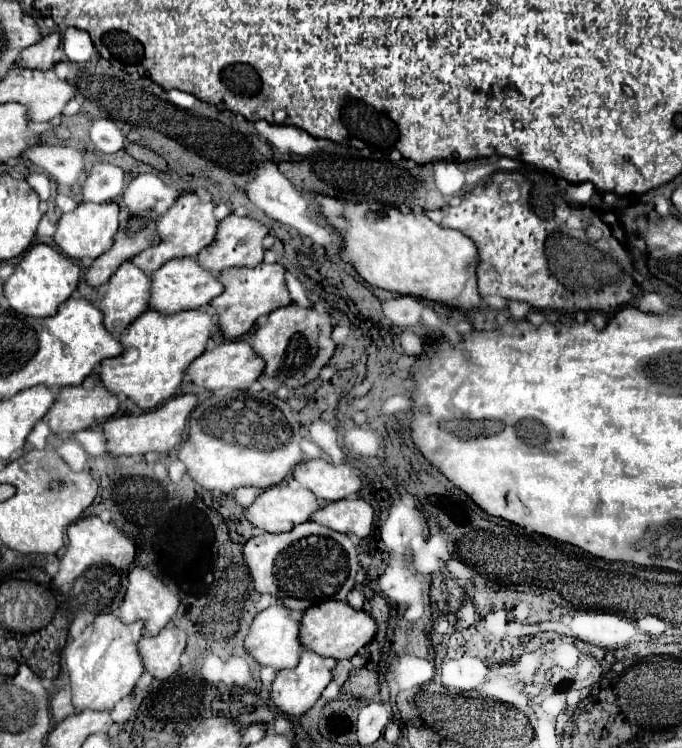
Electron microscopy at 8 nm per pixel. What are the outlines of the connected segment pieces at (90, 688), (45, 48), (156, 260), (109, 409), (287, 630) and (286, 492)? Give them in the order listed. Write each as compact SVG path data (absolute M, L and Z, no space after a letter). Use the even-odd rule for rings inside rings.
M113 614L95 618L85 632L71 640L65 648L65 662L69 668L69 684L73 692L75 712L81 710L111 710L121 698L131 694L137 678L143 674L137 642L143 636L143 624L123 624Z
M47 34L37 44L25 48L19 54L17 64L23 68L31 68L31 70L49 70L55 66L55 52L59 44L61 44L59 34Z
M191 192L189 194L181 194L177 198L177 202L163 216L157 218L157 234L159 234L161 242L157 246L151 246L151 248L143 250L141 254L133 256L131 262L139 264L139 268L145 274L151 274L157 268L161 268L167 260L185 258L185 256L195 258L205 246L209 246L213 242L215 230L217 230L217 220L213 216L213 204L211 202L203 204L199 200L199 196L191 194Z
M67 386L59 390L55 404L47 410L43 420L57 434L79 432L105 422L117 410L119 400L103 386L95 386L91 390L85 390L83 386Z
M271 606L259 612L251 622L249 634L245 636L245 650L259 662L259 666L271 666L273 670L295 668L303 652L303 646L299 644L299 620L289 618L287 610L281 606Z
M279 484L263 490L245 510L245 516L255 528L279 534L307 522L311 512L321 506L323 504L313 496L313 492L307 492L307 488Z

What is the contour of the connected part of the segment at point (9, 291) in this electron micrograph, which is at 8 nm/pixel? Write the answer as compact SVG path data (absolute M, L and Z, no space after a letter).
M35 244L25 252L21 262L15 266L13 274L5 280L3 294L15 312L33 318L47 318L53 316L59 304L63 304L73 294L77 282L79 268L69 258L65 258L61 252L47 244Z

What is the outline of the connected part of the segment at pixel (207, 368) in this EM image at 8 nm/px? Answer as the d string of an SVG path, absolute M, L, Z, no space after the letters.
M245 340L223 342L213 350L205 350L187 368L187 374L191 376L191 382L205 388L205 390L217 390L217 388L241 388L241 390L247 390L259 378L261 372L263 372L263 360L259 360L259 356L255 356L253 348Z

